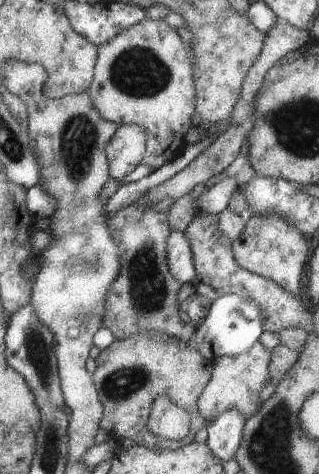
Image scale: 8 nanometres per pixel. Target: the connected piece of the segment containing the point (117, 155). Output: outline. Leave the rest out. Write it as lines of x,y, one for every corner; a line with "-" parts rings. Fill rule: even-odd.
120,124
106,145
109,177
122,178
139,163
145,152
146,135
143,128
134,124

